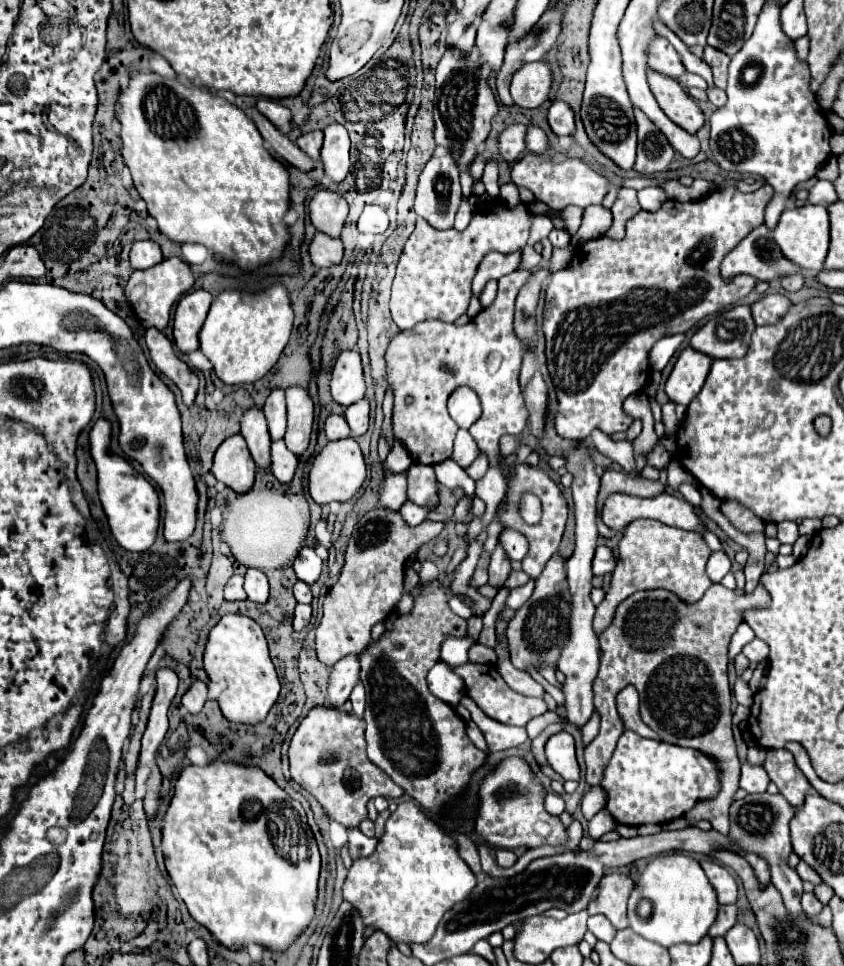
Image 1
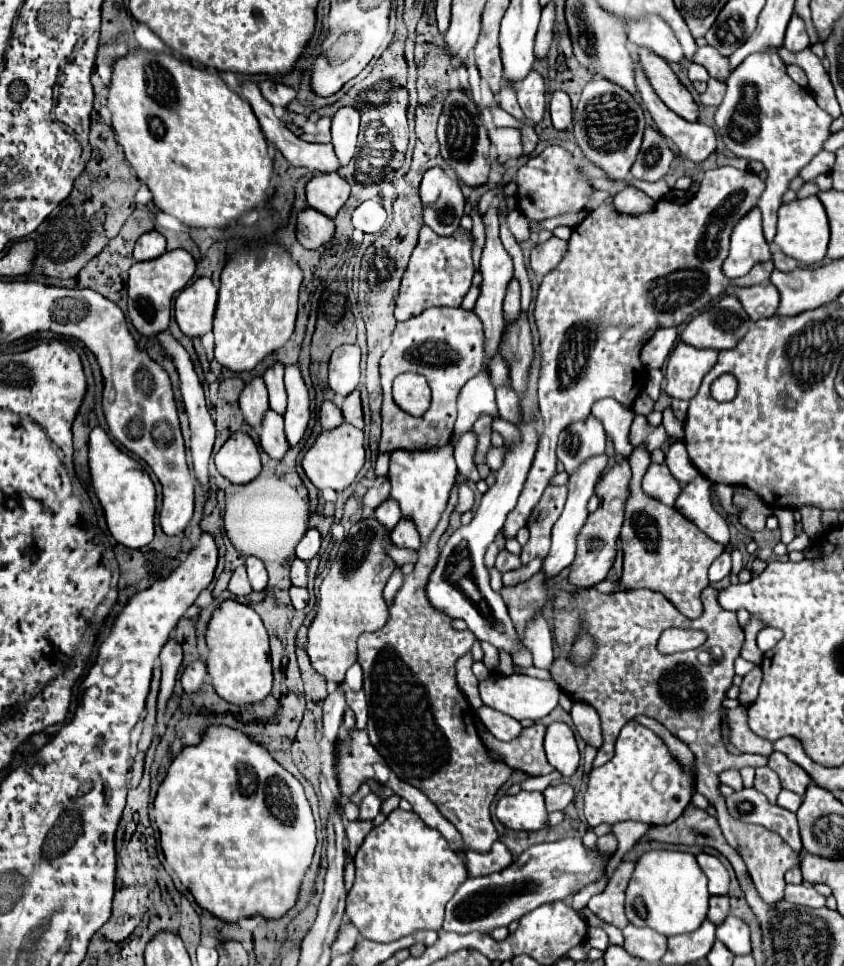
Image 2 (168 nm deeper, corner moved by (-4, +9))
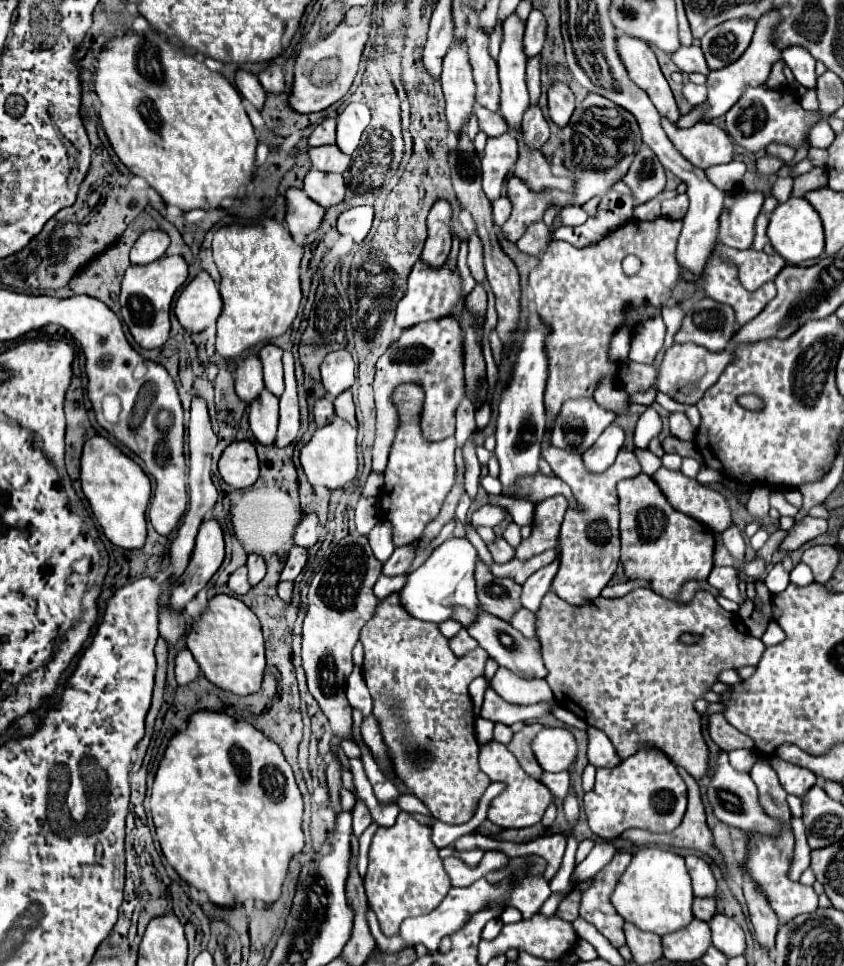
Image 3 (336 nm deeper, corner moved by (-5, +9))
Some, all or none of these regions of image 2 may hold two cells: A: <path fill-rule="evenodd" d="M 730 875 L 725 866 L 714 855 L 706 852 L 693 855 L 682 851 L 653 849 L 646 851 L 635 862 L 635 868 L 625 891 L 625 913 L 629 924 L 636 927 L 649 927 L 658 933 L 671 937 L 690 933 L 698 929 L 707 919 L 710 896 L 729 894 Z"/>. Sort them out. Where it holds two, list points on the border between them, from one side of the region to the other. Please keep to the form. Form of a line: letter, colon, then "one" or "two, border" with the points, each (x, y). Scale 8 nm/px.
A: two, border (695, 856), (696, 863), (707, 879), (707, 891), (711, 895)

